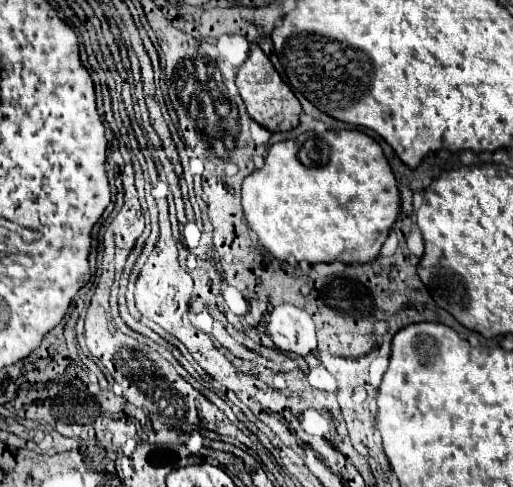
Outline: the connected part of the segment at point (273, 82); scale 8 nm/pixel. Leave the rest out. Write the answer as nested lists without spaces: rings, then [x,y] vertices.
[[[251,45],[251,53],[249,53],[247,61],[239,67],[237,87],[239,87],[239,93],[245,101],[245,107],[247,107],[249,115],[259,125],[263,125],[265,129],[275,133],[275,131],[289,131],[289,129],[295,129],[299,125],[301,103],[293,95],[293,91],[285,85],[285,81],[279,77],[279,73],[275,71],[269,57],[261,51],[259,45]]]

